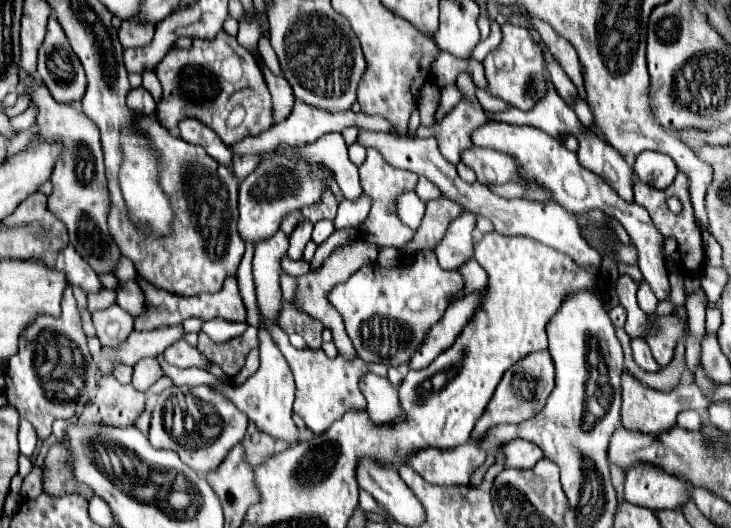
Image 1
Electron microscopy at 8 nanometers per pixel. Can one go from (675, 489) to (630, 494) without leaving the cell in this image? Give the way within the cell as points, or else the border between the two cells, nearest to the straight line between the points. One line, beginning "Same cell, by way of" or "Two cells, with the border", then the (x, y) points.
Same cell, by way of (655, 501)

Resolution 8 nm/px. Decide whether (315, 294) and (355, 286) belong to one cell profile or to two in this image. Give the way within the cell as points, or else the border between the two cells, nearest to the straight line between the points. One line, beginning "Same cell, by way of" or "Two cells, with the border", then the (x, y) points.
Two cells, with the border (334, 311), (334, 308), (330, 307), (330, 303), (326, 299), (326, 293), (330, 292), (330, 289), (333, 289), (337, 284), (346, 282), (361, 268)

